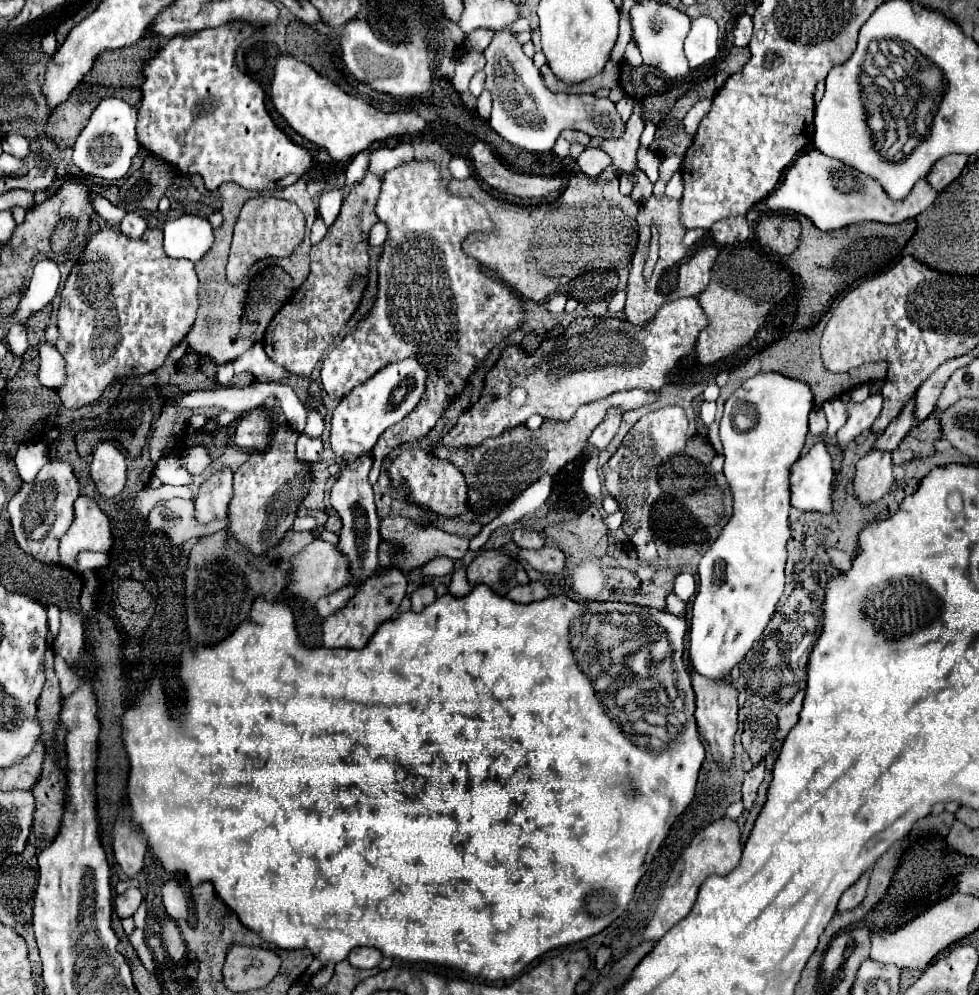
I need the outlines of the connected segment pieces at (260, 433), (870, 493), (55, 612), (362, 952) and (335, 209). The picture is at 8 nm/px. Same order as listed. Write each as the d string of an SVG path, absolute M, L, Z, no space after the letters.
M256 408L236 422L234 446L246 452L262 452L270 442L274 414L266 408Z
M868 452L856 464L854 498L862 506L878 502L884 494L890 492L892 484L894 476L892 476L890 452Z
M50 604L46 608L49 619L49 630L51 632L51 641L54 643L60 630L60 611L57 606Z
M354 948L346 960L356 968L374 968L380 964L382 952L376 948Z
M342 188L322 194L318 214L324 218L324 222L326 222L328 226L332 226L332 222L336 220L338 212L340 212L340 206L342 206L342 200L344 200L344 190L342 190Z

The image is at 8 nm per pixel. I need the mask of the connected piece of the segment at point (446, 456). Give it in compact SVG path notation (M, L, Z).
M638 388L628 392L618 392L604 400L580 406L578 412L568 422L544 420L538 430L528 430L526 426L512 428L512 432L504 432L498 438L484 440L484 444L480 444L480 448L472 448L472 452L468 452L468 448L464 448L464 452L432 448L432 452L442 460L450 460L452 464L458 464L458 470L466 476L466 480L478 478L478 484L468 484L468 506L476 514L482 508L492 508L494 502L502 502L502 500L508 502L520 496L520 492L524 492L530 484L540 480L540 476L544 474L554 476L562 466L578 458L586 436L592 434L592 430L606 418L606 414L612 408L620 412L636 410L656 402L658 396L660 396L658 392L646 392Z

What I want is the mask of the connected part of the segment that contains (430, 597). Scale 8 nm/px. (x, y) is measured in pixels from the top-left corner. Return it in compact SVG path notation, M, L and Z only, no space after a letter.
M428 584L420 586L420 588L410 596L412 612L422 612L422 610L424 610L426 606L430 606L434 600L436 600L436 594L434 594L432 586L428 586Z

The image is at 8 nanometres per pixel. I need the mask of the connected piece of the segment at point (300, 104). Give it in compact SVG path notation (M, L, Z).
M280 56L280 60L276 60L272 102L300 136L324 148L334 160L352 158L352 154L364 152L372 142L384 140L388 136L418 134L426 126L426 120L416 112L384 114L374 106L368 106L364 100L348 96L332 82L318 76L308 64L298 62L292 56Z

